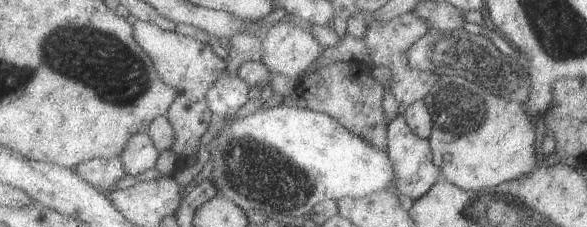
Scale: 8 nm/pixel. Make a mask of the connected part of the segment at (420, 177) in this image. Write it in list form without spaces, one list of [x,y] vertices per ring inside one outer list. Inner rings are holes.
[[[405,114],[397,115],[389,126],[389,152],[398,164],[398,188],[415,201],[426,196],[438,181],[443,179],[443,170],[435,160],[434,147],[430,139],[423,139],[414,132]]]

